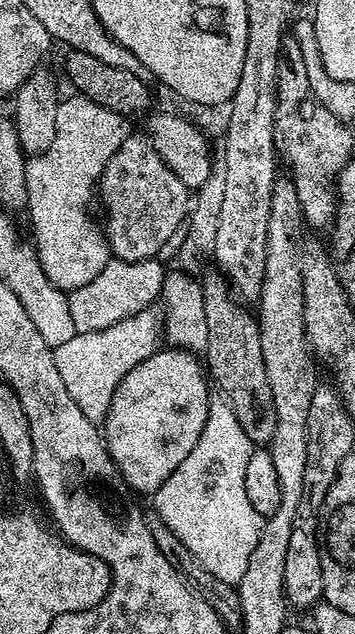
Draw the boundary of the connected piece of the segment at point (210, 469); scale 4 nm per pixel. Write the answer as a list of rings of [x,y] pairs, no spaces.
[[[214,395],[209,402],[207,426],[195,442],[195,450],[179,462],[175,474],[151,496],[157,507],[155,516],[191,550],[208,573],[231,585],[240,584],[243,574],[247,574],[247,562],[251,562],[263,523],[263,517],[247,498],[245,485],[247,462],[254,450],[251,438],[235,418],[235,410],[224,396]]]

